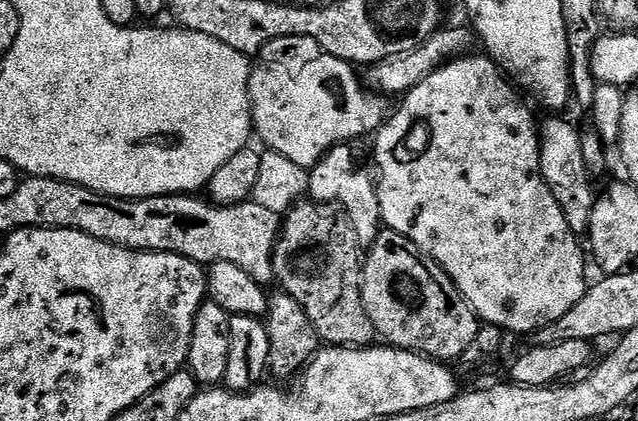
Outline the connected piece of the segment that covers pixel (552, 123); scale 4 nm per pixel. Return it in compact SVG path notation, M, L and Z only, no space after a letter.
M547 116L539 126L539 141L541 143L541 169L543 179L553 192L553 200L561 204L561 212L565 212L565 220L569 220L569 228L576 236L586 235L587 227L591 224L593 204L597 197L597 190L591 187L593 181L585 164L585 156L581 152L582 133L571 122L559 118L563 116Z

